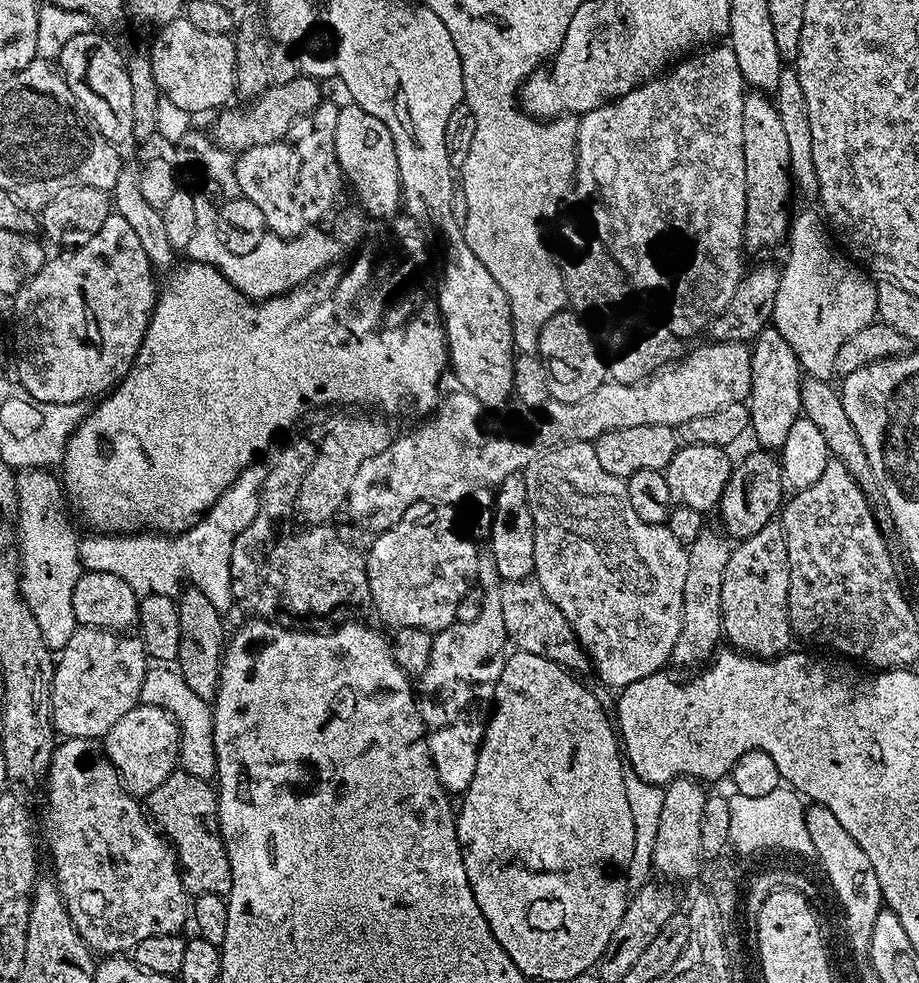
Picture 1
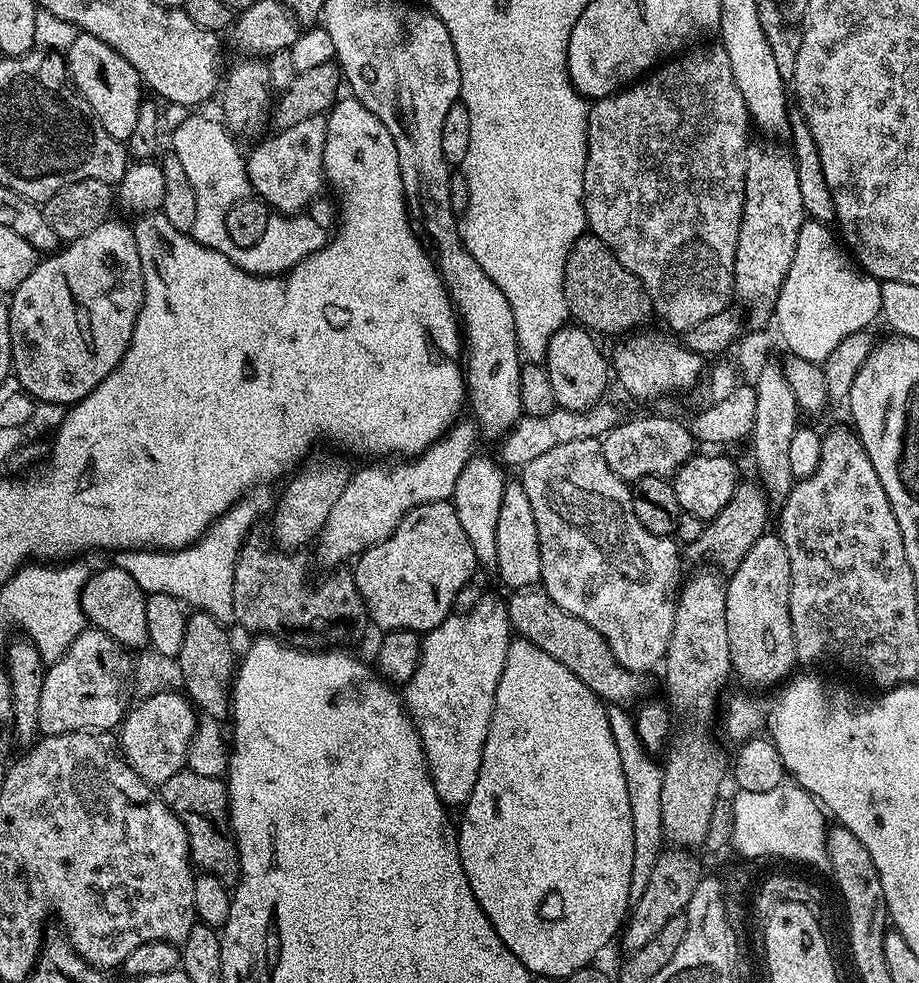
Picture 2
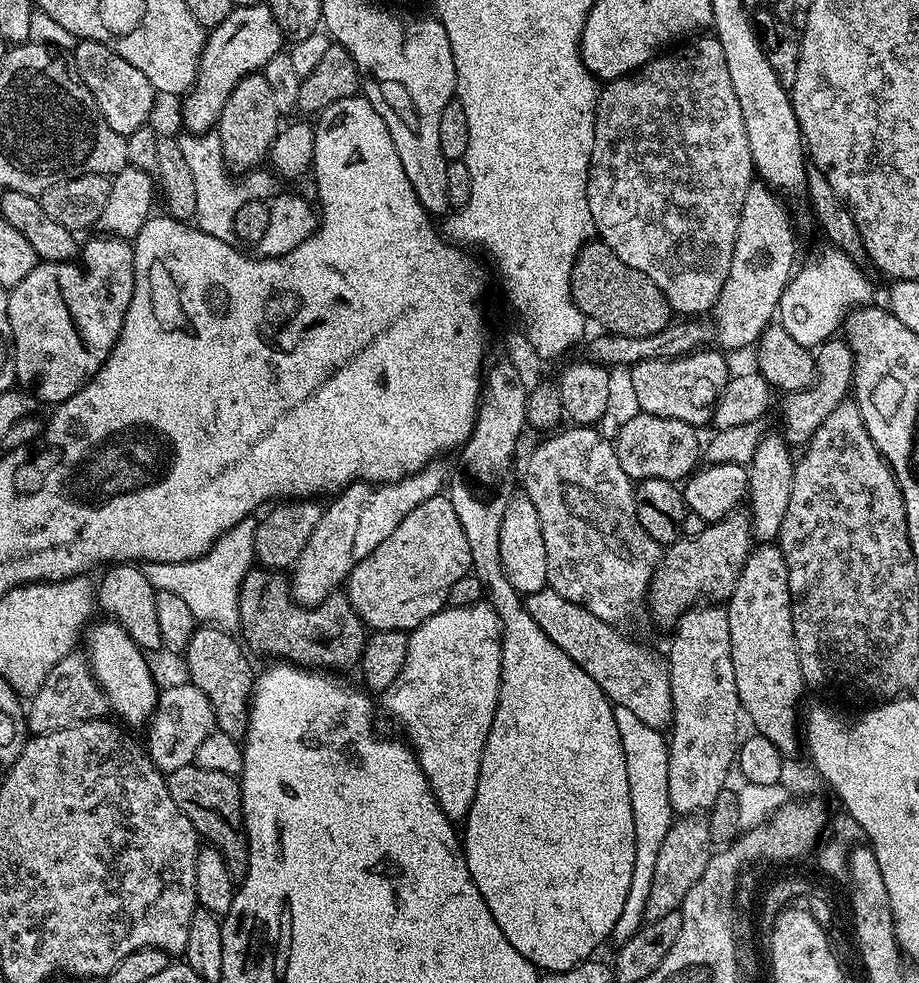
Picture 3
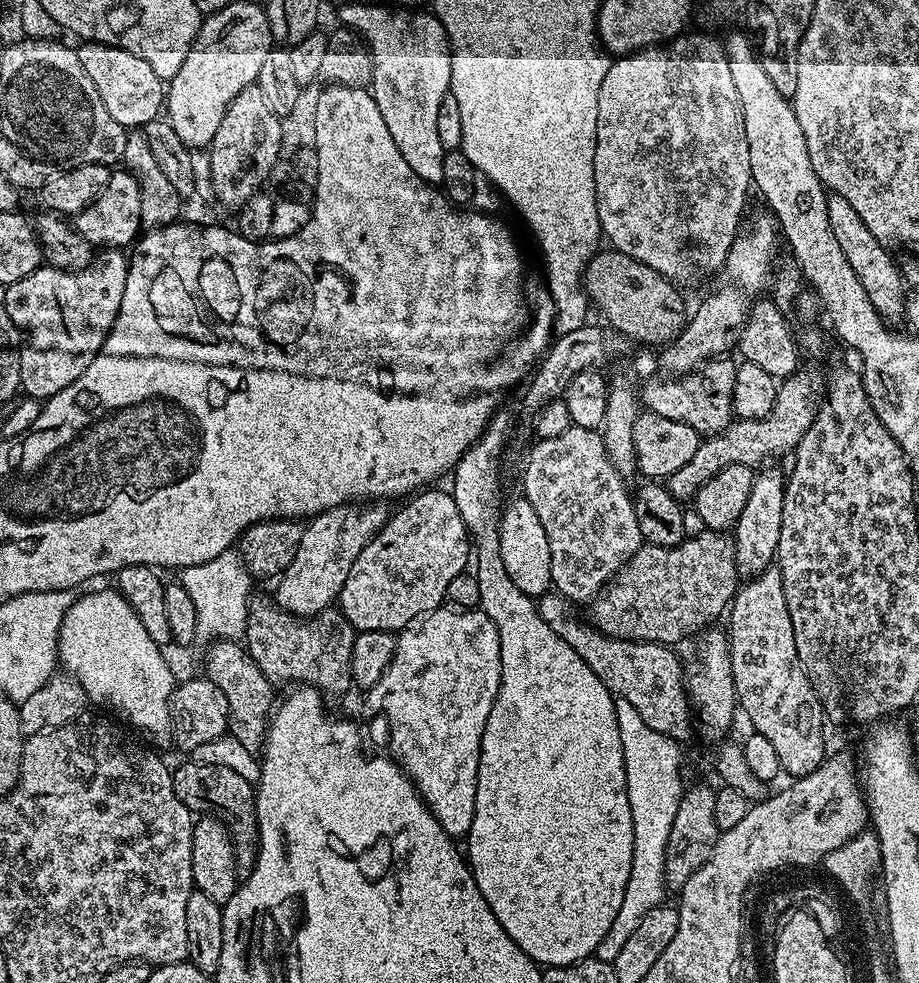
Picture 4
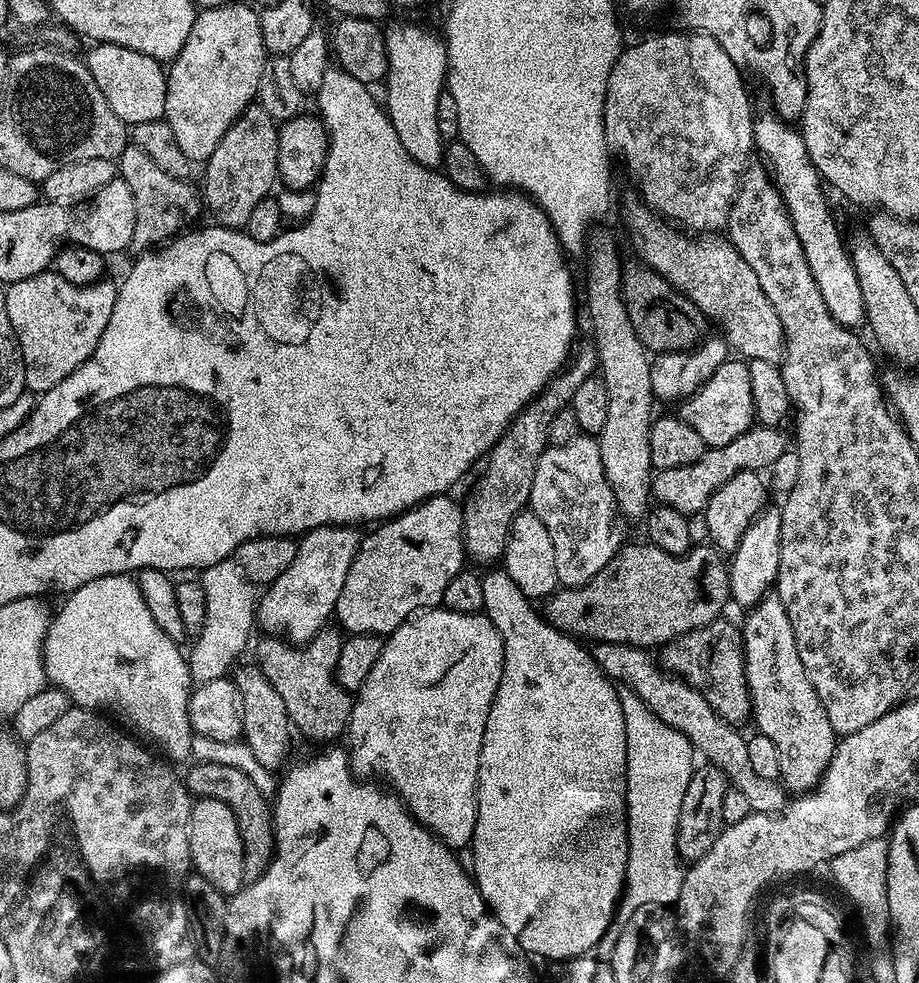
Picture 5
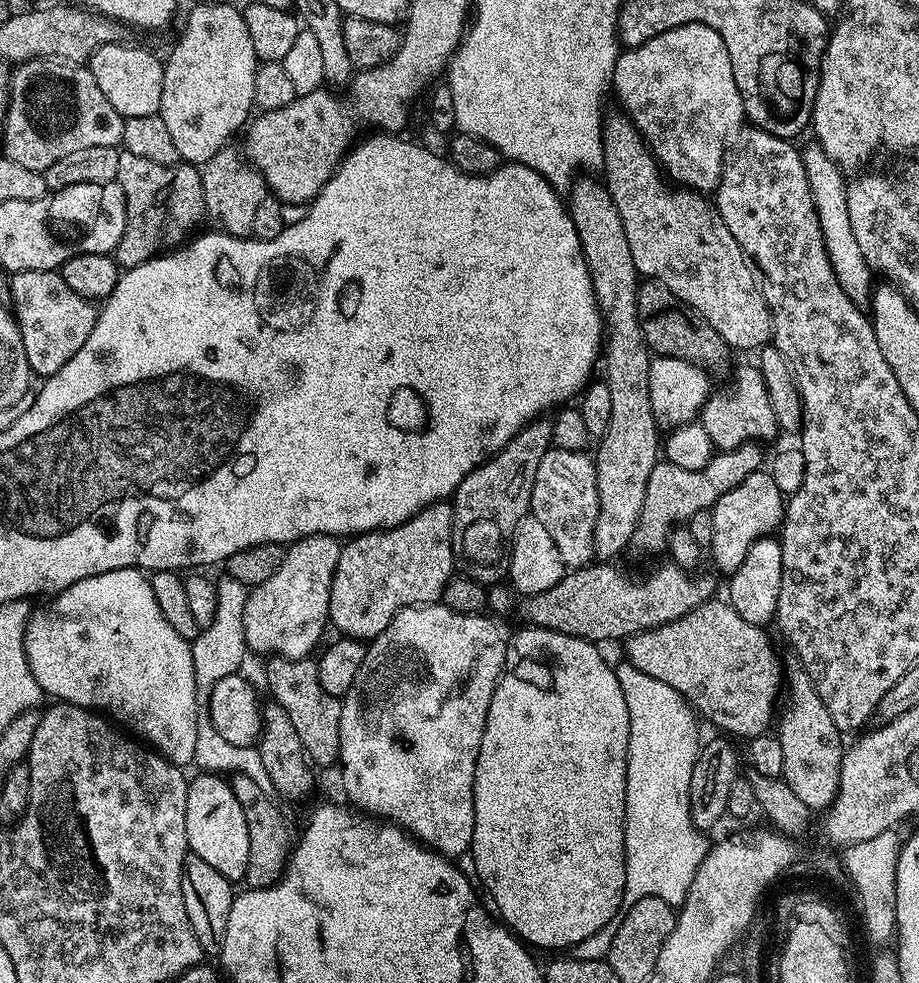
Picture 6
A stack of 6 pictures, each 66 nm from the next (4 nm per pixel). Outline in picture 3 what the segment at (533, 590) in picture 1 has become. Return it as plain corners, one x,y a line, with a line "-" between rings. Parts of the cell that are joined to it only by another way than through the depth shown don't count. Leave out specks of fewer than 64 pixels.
546,587
530,594
523,605
542,634
546,634
558,650
570,654
570,658
578,662
578,666
582,666
582,670
598,682
598,686
602,686
613,705
626,706
626,710
631,710
651,728
664,730
671,725
672,687
668,665
661,657
659,660
650,649
626,640
613,625
590,614
590,610
562,598
562,594
552,588

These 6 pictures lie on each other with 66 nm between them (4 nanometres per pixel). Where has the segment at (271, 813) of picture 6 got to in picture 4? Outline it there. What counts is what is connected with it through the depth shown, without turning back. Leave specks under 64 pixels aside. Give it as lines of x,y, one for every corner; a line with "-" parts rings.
209,764
175,765
172,773
174,794
194,814
211,814
228,827
232,843
236,845
236,875
249,876
256,865
256,855
260,845
260,831
256,821
256,789
253,781
242,778
230,766
210,766

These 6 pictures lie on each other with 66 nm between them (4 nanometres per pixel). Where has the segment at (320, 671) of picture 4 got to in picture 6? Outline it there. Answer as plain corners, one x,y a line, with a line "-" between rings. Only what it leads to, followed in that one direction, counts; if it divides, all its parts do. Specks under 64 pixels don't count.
273,656
265,664
268,665
264,668
264,680
268,683
269,690
272,691
271,699
280,704
282,710
286,710
286,715
290,718
290,723
293,724
294,731
298,734
298,742
302,742
305,757
313,765
335,765
340,758
341,697
331,696
326,694
326,690
322,690
322,684
318,682
316,673
316,660
312,658
287,660
284,656

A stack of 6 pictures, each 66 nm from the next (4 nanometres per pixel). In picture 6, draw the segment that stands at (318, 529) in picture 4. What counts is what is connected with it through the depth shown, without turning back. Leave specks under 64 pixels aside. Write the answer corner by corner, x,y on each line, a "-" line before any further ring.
324,532
287,545
278,570
274,570
266,582
251,589
246,598
242,630
249,653
261,652
264,658
284,656
287,660
302,660
317,651
316,643
324,632
324,624
326,628
329,623
330,586
341,547
337,537

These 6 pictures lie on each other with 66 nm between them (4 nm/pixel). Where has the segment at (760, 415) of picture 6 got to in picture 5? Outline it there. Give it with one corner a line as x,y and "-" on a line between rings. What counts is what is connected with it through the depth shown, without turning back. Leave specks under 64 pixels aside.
729,358
710,374
710,378
694,394
690,394
679,405
678,415
691,426
705,446
721,448
726,442
734,442
738,434
753,427
756,420
754,394
750,394
750,374
747,363
740,358

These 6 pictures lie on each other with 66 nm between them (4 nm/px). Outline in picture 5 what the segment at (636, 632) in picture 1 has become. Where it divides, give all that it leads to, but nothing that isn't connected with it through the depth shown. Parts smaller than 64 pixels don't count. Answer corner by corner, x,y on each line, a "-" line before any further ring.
578,434
570,442
545,448
534,470
528,504
531,512
542,518
542,526
550,530
556,578
565,588
586,584
622,547
620,528
612,524
618,520
618,505
602,470
600,445
591,435

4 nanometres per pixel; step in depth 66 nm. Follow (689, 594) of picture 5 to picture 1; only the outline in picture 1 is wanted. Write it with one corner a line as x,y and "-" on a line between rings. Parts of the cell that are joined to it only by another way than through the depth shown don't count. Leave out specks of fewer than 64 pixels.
755,451
733,467
718,505
718,512
724,515
723,531
736,542
758,534
762,526
773,523
786,500
784,472
779,459
771,451

